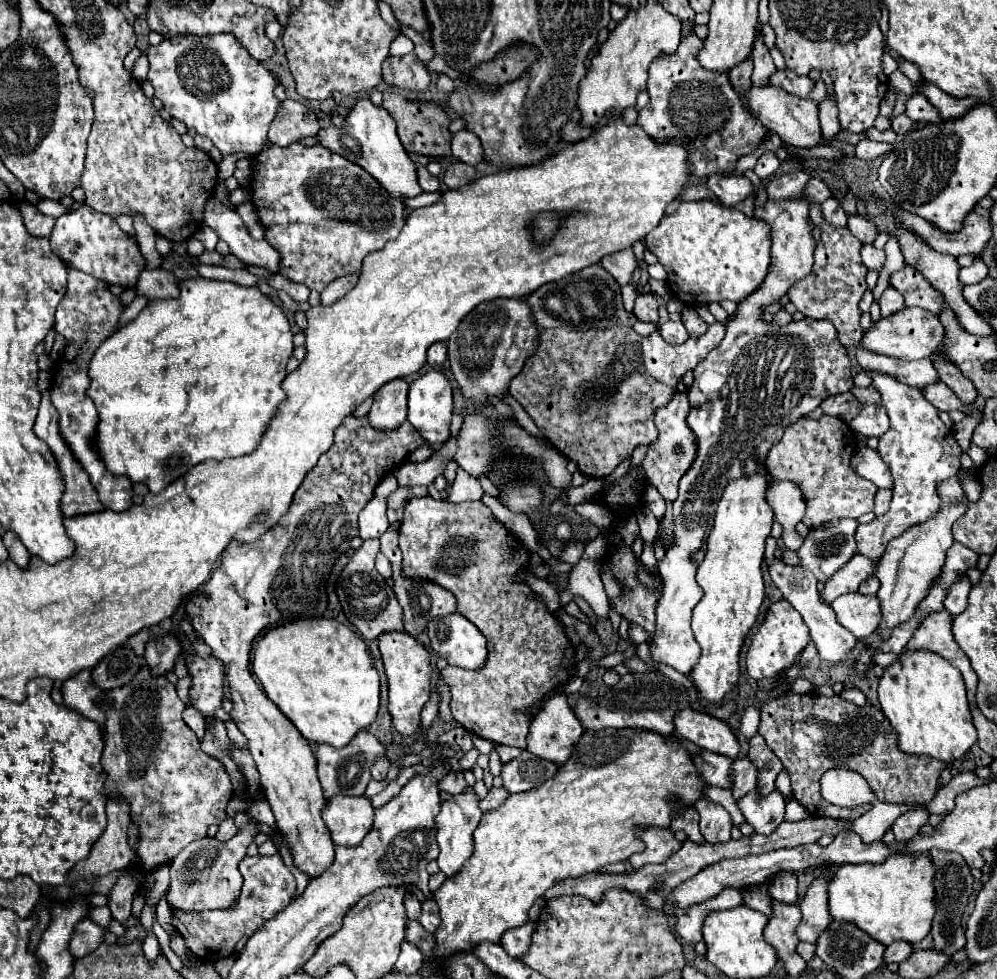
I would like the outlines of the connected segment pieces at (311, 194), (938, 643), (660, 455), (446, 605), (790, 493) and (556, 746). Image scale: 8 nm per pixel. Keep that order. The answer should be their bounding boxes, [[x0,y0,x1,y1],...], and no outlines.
[[251,146,405,292],[907,610,977,702],[643,390,697,502],[393,576,457,636],[767,480,805,550],[527,692,583,764]]

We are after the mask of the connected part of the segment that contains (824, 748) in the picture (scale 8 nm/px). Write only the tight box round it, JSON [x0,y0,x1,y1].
[757,690,945,820]

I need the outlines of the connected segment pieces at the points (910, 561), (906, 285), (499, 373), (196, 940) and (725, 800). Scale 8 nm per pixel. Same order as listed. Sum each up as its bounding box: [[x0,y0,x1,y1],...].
[[875,476,967,640],[889,264,945,316],[447,300,537,404],[173,854,295,962],[703,786,745,826]]

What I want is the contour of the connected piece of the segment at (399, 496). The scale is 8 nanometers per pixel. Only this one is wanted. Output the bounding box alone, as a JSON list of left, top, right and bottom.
[387,488,411,510]

